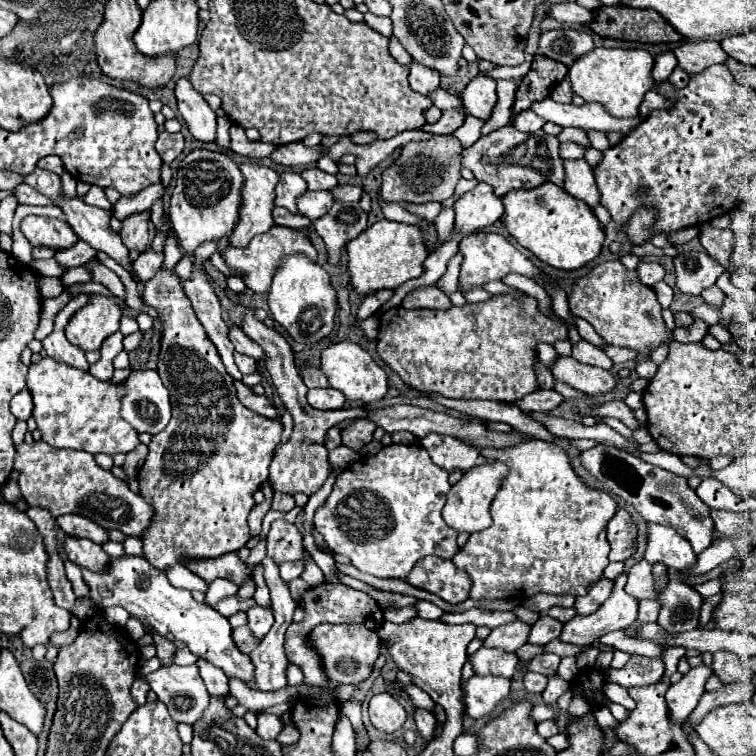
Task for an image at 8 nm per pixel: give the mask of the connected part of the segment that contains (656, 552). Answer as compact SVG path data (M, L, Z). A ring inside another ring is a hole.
M649 524L647 528L647 550L645 560L649 564L661 562L673 570L689 570L695 566L697 556L693 554L691 544L673 528L665 528L661 524Z

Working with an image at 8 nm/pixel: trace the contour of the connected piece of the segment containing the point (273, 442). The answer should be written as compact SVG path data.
M161 268L143 290L143 300L159 312L159 320L163 322L157 372L171 394L173 406L169 426L153 436L145 464L137 474L141 496L155 508L153 522L143 536L143 550L147 562L159 570L177 564L181 558L215 558L227 552L237 552L247 544L247 516L255 506L253 494L269 478L269 464L283 432L279 420L267 420L237 400L233 380L225 372L217 348L205 336L205 328L197 320L181 284L183 282L177 280L175 272Z

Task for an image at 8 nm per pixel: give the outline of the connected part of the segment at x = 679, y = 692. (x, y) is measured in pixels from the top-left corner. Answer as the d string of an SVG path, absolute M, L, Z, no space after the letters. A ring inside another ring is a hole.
M699 664L691 668L677 684L669 686L665 700L669 706L669 714L673 722L683 724L683 720L695 710L701 694L705 692L705 682L713 674L713 670L707 664Z

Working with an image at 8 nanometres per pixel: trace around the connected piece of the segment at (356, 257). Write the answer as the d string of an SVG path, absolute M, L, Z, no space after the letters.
M381 220L371 228L367 228L365 232L361 232L359 238L347 244L347 256L349 256L347 260L349 282L361 296L367 296L369 292L375 294L377 290L383 288L393 290L411 278L419 278L425 272L423 262L429 256L429 252L423 244L419 228L401 222Z

